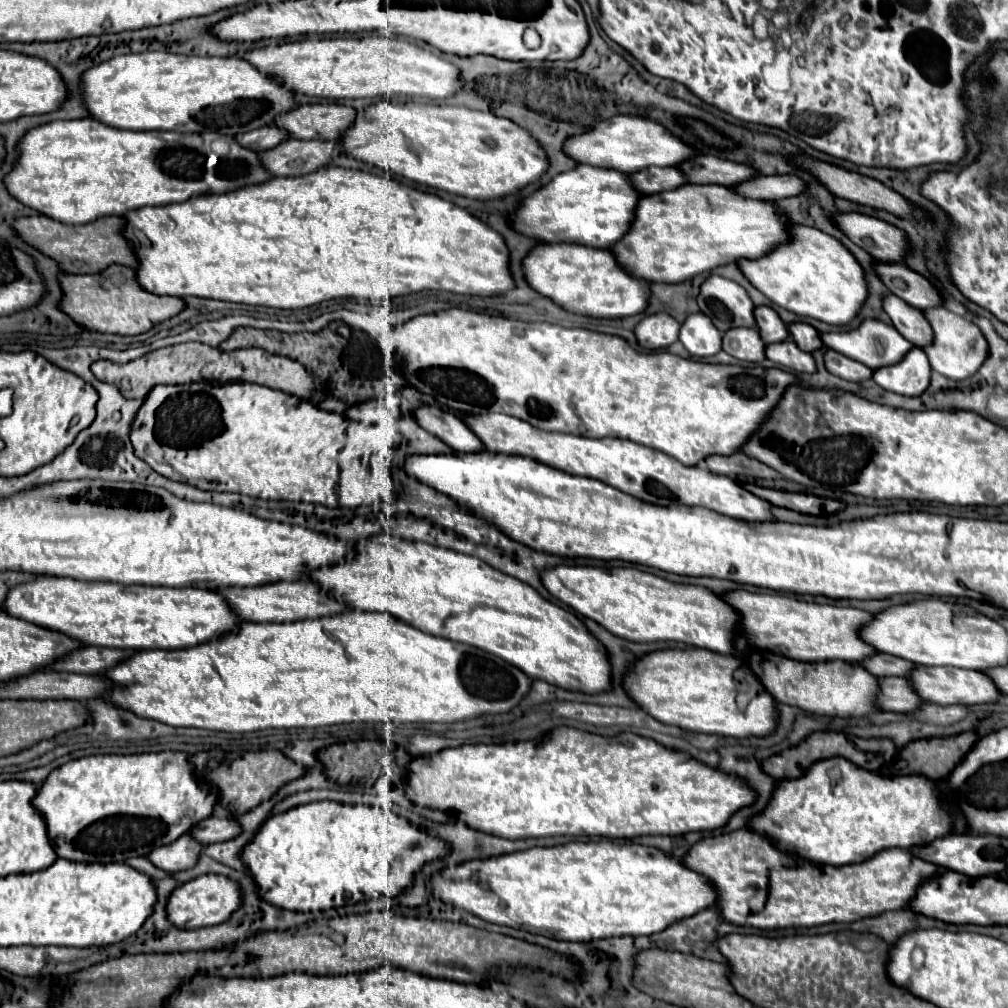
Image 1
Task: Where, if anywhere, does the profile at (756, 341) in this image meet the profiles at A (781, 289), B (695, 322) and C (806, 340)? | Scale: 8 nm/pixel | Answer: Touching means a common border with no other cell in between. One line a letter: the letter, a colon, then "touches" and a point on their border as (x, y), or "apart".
A: apart
B: touches (721, 341)
C: apart

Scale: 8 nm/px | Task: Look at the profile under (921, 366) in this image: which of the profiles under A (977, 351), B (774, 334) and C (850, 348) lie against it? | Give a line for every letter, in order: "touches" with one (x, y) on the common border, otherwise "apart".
A: touches (928, 358)
B: apart
C: touches (896, 362)

